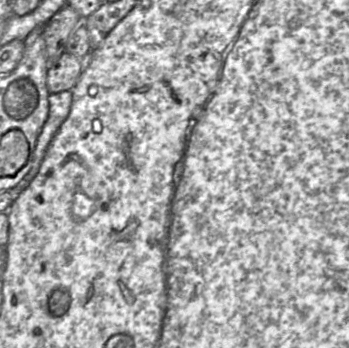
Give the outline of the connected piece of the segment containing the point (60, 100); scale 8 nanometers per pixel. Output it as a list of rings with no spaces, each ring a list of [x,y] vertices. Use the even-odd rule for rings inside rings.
[[[72,90],[49,94],[48,117],[37,138],[31,169],[20,181],[20,189],[27,186],[35,175],[37,175],[51,140],[69,115],[72,97]]]

